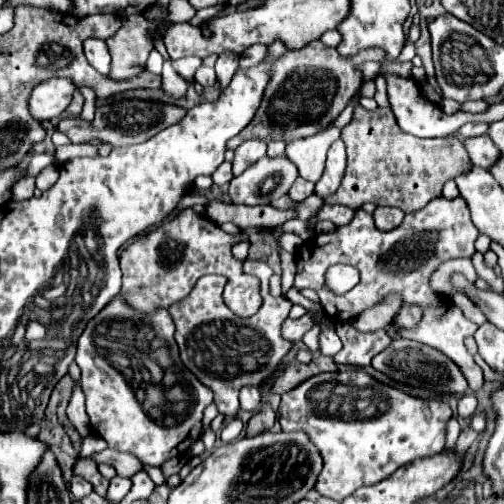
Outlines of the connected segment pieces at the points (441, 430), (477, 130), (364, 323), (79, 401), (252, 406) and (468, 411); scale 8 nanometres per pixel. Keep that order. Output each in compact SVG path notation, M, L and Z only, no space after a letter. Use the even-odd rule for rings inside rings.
M351 368L337 374L319 374L291 392L281 396L279 424L285 432L303 430L311 442L315 442L321 458L323 470L315 482L315 490L335 502L343 502L359 486L375 484L391 476L399 466L405 466L417 458L429 458L443 450L445 444L445 422L451 416L451 408L443 400L421 400L395 386L383 384L369 376L363 368Z
M465 124L459 128L459 136L463 136L463 138L483 136L485 132L487 132L487 124Z
M389 294L389 298L379 302L379 306L373 306L371 310L365 310L363 314L355 317L352 325L361 332L375 332L379 328L385 328L401 306L401 300L403 298L399 298L397 294Z
M75 384L75 388L73 388L73 394L71 394L71 400L67 406L67 416L73 422L73 426L79 430L81 436L91 432L89 418L85 412L85 394L83 394L83 388L79 384Z
M253 386L241 388L239 400L241 400L241 408L247 412L257 412L261 408L261 392Z
M474 394L463 396L458 404L458 414L465 418L472 416L476 411L477 404L478 401Z

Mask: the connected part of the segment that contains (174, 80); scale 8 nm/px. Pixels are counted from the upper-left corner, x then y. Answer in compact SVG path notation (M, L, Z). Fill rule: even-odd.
M167 60L163 64L163 90L173 96L173 98L185 98L187 96L187 88L189 84L185 80L181 80L181 76L175 74L175 70L171 68L171 62Z

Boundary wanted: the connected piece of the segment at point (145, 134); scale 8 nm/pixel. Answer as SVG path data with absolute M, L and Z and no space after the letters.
M119 100L119 102L107 102L95 110L95 120L91 124L83 122L81 118L69 116L63 118L57 124L57 130L67 134L73 144L87 142L91 138L99 138L109 142L111 146L131 146L131 144L141 144L165 130L167 126L173 126L185 116L183 108L177 106L165 106L165 104L155 104L155 102L141 102L141 100Z

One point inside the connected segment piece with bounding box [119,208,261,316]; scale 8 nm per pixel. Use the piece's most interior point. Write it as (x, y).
(160, 269)

